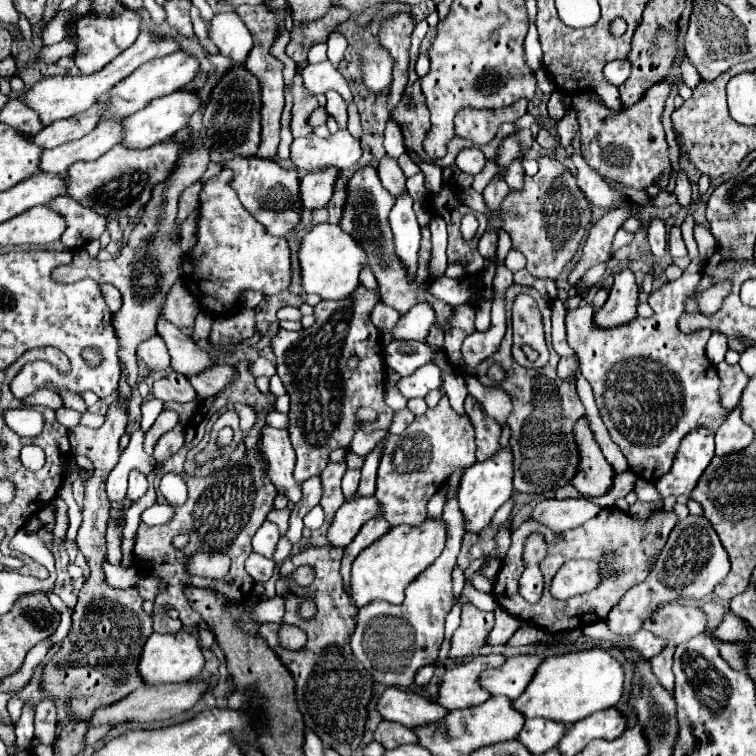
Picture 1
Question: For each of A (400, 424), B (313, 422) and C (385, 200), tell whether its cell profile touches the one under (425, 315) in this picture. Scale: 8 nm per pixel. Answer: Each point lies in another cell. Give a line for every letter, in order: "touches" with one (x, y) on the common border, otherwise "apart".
A: apart
B: touches (380, 340)
C: touches (422, 302)

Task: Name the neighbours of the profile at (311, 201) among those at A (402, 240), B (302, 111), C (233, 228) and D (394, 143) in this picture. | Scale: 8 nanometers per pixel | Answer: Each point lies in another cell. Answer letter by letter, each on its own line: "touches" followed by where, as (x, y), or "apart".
A: apart
B: apart
C: apart
D: apart

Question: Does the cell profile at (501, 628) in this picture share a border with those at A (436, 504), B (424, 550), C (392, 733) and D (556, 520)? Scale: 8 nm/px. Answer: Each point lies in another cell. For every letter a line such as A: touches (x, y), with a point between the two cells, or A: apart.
A: apart
B: apart
C: apart
D: apart

